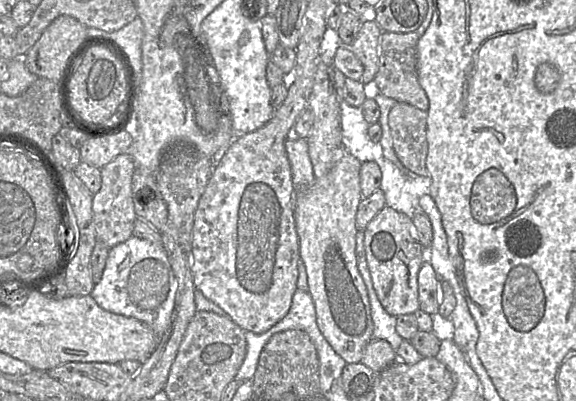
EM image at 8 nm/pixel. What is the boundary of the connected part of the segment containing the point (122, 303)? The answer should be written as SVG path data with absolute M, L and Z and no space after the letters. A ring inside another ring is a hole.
M132 236L110 248L102 278L95 284L90 295L101 308L147 324L160 339L168 328L174 312L177 286L162 242L153 243Z

